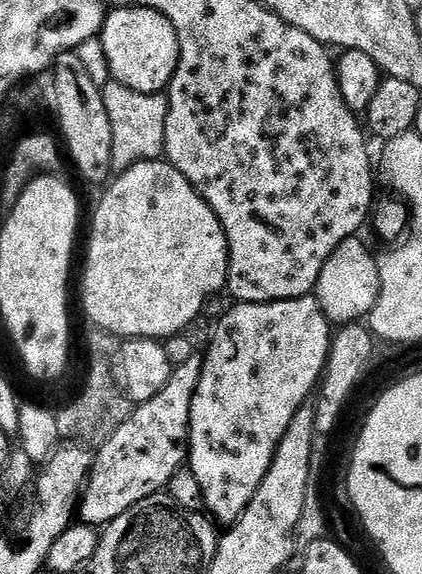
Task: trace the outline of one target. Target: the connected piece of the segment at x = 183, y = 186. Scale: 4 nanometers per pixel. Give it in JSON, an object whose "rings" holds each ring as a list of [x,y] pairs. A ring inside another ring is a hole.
{"rings":[[[166,160],[138,162],[122,171],[118,177],[106,187],[106,189],[108,188],[107,195],[100,200],[99,207],[95,210],[95,219],[91,222],[91,239],[87,242],[87,267],[83,270],[83,310],[87,313],[88,320],[92,322],[90,324],[92,327],[103,330],[105,333],[114,334],[120,340],[129,338],[168,340],[167,338],[173,337],[174,334],[181,333],[202,312],[203,305],[218,290],[222,291],[226,287],[229,248],[225,240],[225,232],[221,228],[221,220],[217,220],[213,208],[209,208],[209,204],[196,192],[191,181],[170,162]]]}

